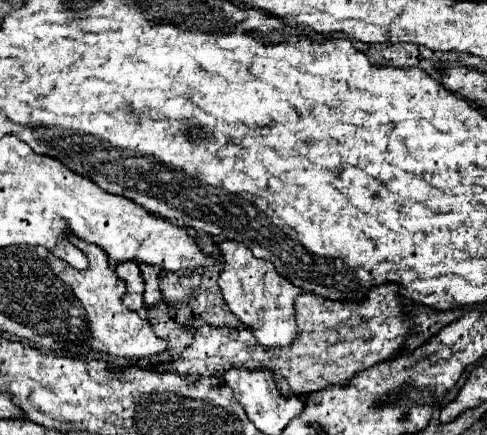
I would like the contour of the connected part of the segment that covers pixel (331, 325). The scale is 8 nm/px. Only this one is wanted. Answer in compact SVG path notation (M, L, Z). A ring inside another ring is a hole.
M396 284L376 286L362 302L332 302L316 294L302 294L296 300L296 324L296 340L290 346L262 348L248 328L216 328L200 318L190 320L188 328L194 330L192 344L180 358L166 366L156 364L154 370L178 372L190 382L198 382L202 376L218 376L230 368L270 370L282 396L308 396L328 386L348 384L358 372L390 360L412 328L412 320L398 306Z

